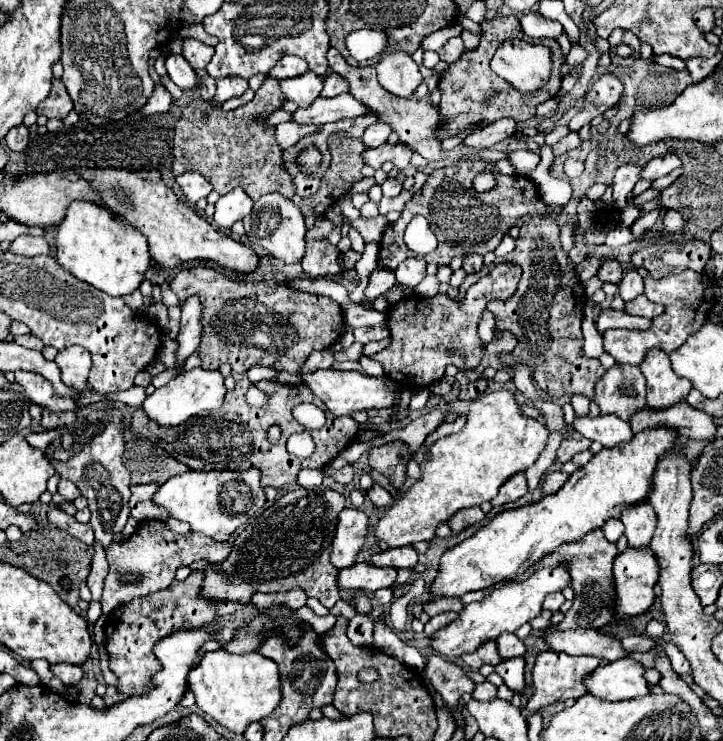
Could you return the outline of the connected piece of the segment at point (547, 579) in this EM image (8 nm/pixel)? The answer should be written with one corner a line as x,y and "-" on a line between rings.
558,563
556,567
542,567
524,581
508,581
502,587
492,589
482,601
470,603
468,607
464,607
460,611
458,621
440,629
438,635
432,637
432,647
438,653
446,655
448,659
456,659
462,653
470,653
472,649
476,649
476,645
482,645
482,641
496,639
504,631
514,633
524,623
532,621
532,617
538,617
546,595
550,595
554,591
564,591
570,585
570,581
572,581
572,577
568,575
566,563

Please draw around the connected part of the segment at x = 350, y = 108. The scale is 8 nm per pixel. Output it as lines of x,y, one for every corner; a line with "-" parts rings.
342,93
332,99
316,97
316,101
310,107
296,109
292,115
292,121
300,125
324,125
330,121
352,119
366,113
370,113
368,107
360,105
360,101
356,101
350,93

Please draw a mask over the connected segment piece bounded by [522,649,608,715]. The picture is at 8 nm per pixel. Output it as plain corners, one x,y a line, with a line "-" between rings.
542,651
538,653
536,657
536,665
534,665
534,671
532,671
532,685
534,685
534,695
528,699
528,705
524,707
524,715
530,715
550,703
556,703
556,701
566,701
566,699
578,699
580,695
586,693
584,689
584,683
582,683
582,677
584,673
592,673
594,667
598,665
606,665
608,661
604,659
598,659
598,657
574,657
574,655
568,655
568,653
562,653
562,651

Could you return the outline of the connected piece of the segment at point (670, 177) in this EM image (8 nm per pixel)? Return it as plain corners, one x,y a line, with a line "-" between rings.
679,167
678,169
675,169
674,171
671,171
668,175
665,175
664,177
660,177
652,182
651,187
662,191
669,185
671,185
680,175
683,173
683,167

